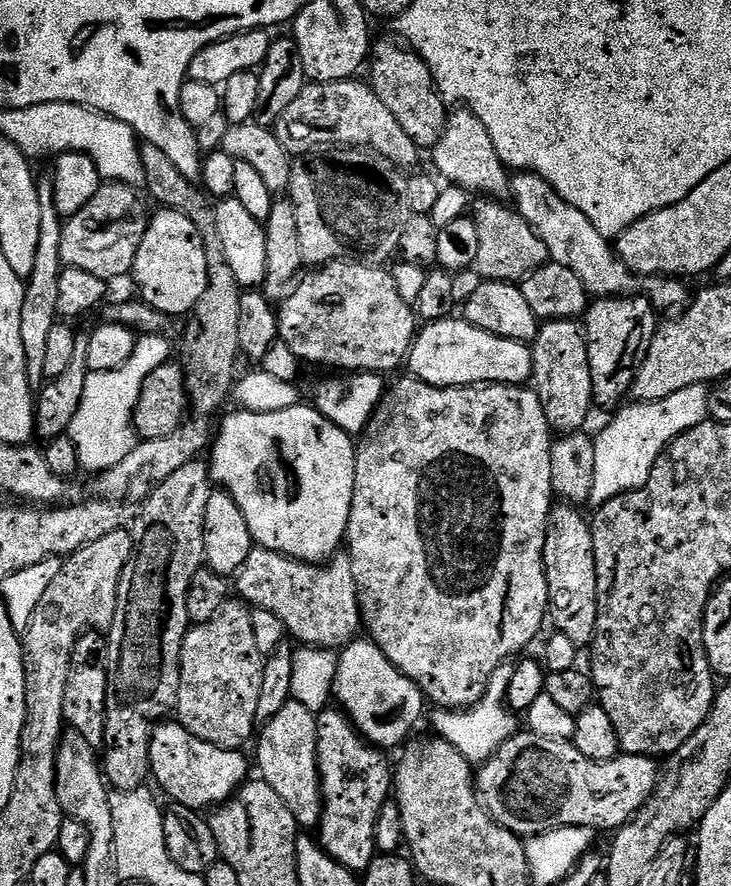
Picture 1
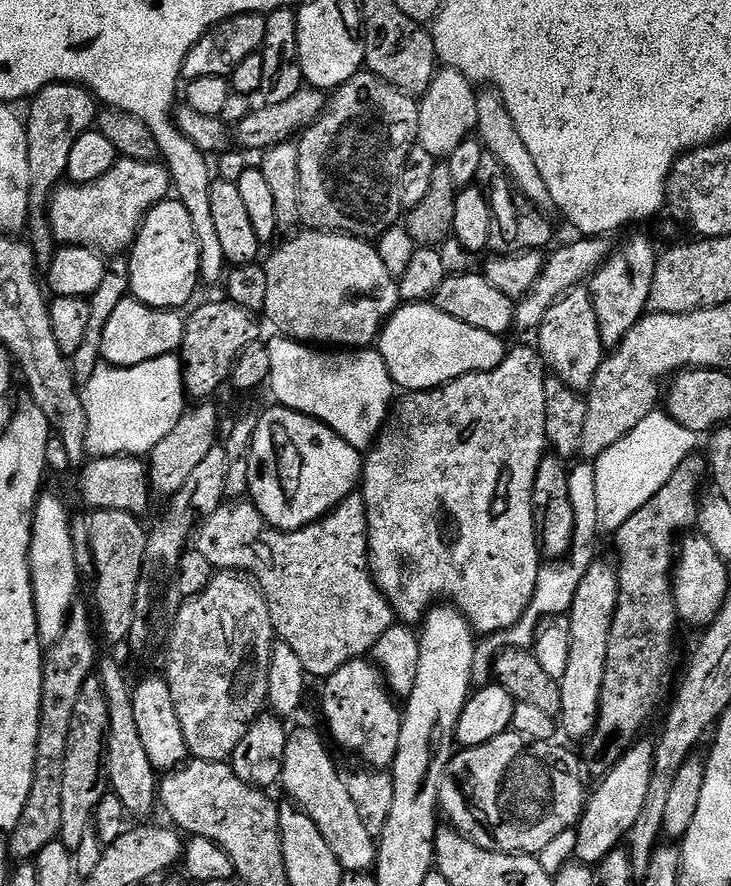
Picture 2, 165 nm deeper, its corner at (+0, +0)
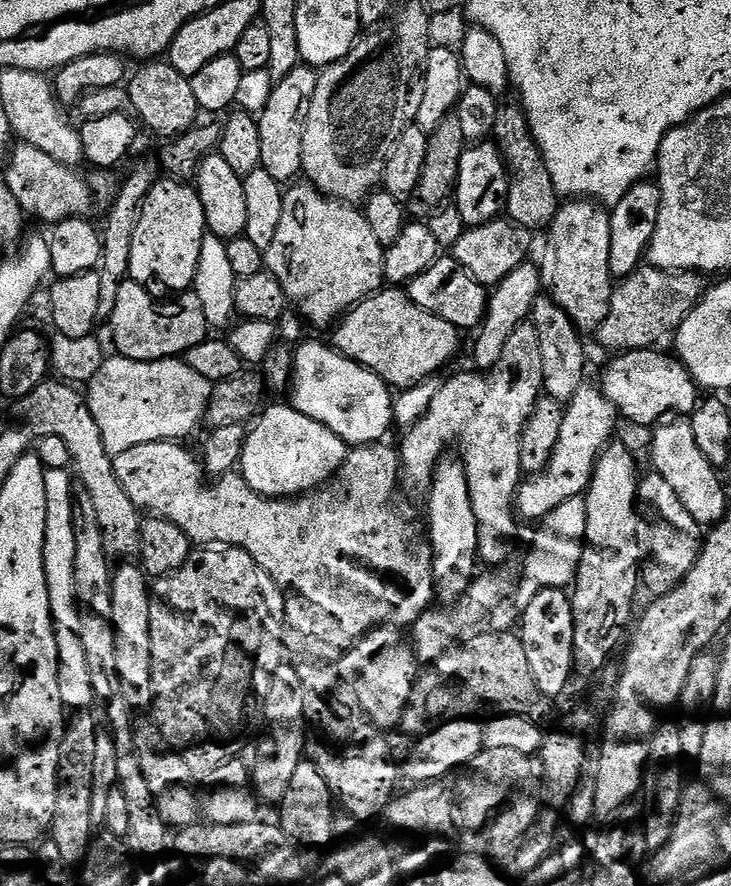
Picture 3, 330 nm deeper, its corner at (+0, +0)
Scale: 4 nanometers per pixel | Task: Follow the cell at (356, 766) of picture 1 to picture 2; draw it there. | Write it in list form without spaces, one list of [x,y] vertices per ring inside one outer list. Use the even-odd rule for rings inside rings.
[[[364,658],[347,660],[323,681],[320,708],[332,740],[344,752],[357,756],[372,770],[391,769],[398,754],[398,734],[402,734],[402,708],[388,691],[375,663]]]

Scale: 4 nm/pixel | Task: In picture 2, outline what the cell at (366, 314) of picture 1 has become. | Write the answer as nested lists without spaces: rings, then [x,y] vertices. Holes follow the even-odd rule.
[[[304,230],[301,236],[288,240],[264,264],[266,270],[266,302],[263,315],[288,340],[313,346],[335,346],[340,350],[364,350],[380,339],[384,325],[400,307],[400,286],[397,277],[386,270],[379,247],[339,232]]]

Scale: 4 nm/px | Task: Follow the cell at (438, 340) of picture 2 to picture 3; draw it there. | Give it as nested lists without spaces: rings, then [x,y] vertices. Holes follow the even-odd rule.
[[[388,286],[374,296],[357,304],[335,325],[336,340],[334,347],[351,360],[357,360],[362,366],[378,374],[393,389],[403,390],[421,384],[423,380],[435,377],[439,368],[444,368],[456,356],[460,348],[461,333],[450,322],[422,310],[408,299],[399,287]]]

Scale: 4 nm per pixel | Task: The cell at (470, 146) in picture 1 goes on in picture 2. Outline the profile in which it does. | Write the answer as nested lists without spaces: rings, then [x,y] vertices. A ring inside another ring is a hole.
[[[441,67],[419,101],[418,144],[435,158],[447,158],[470,139],[478,126],[477,89],[458,70]]]

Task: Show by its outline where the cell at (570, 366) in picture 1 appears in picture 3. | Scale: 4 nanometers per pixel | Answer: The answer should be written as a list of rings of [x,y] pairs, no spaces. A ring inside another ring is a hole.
[[[572,198],[561,203],[556,221],[547,229],[548,245],[544,248],[544,257],[538,260],[540,279],[543,287],[550,291],[550,298],[564,310],[576,324],[581,333],[592,334],[602,326],[610,310],[614,277],[610,270],[610,212],[607,207],[584,198]]]

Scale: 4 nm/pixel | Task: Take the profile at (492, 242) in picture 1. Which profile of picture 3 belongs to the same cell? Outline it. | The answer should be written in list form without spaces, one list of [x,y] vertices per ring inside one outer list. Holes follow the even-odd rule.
[[[505,103],[501,107],[496,115],[491,139],[500,151],[500,157],[504,159],[504,168],[508,172],[507,219],[533,234],[539,233],[539,228],[551,228],[552,223],[556,221],[562,197],[556,191],[554,178],[550,178],[550,170],[546,170],[544,156],[536,144],[534,134],[530,130],[530,122],[519,103]]]

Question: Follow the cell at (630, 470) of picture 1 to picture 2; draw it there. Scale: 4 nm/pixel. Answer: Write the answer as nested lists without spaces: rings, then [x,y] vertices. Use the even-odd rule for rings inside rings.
[[[657,410],[598,456],[594,462],[598,532],[604,536],[613,535],[630,515],[650,502],[685,458],[695,453],[698,440],[697,433],[682,426],[665,411]]]

